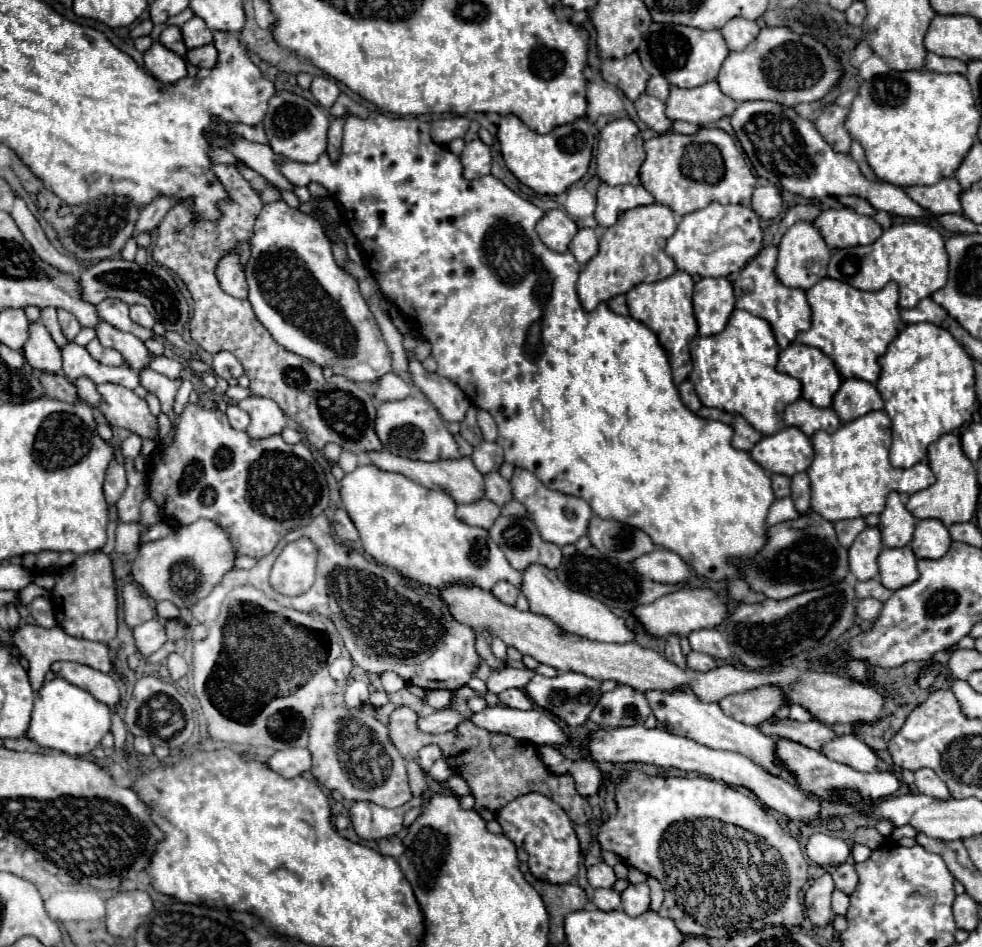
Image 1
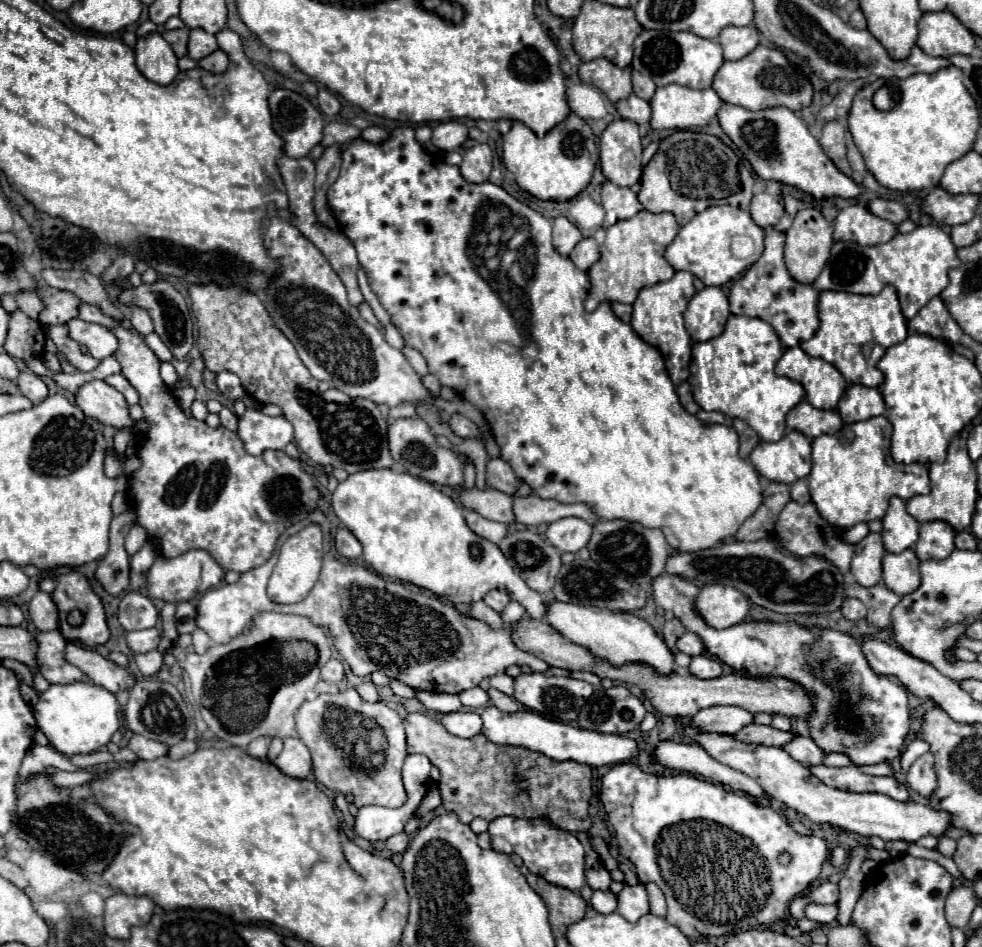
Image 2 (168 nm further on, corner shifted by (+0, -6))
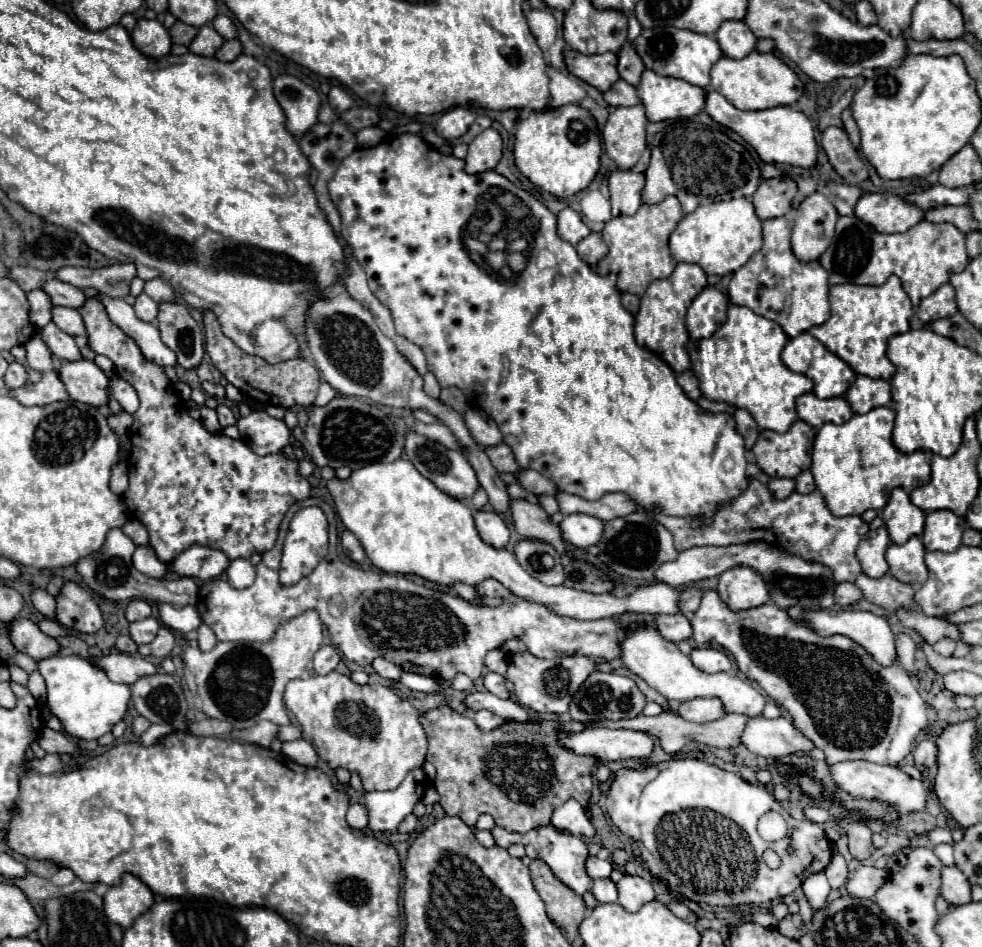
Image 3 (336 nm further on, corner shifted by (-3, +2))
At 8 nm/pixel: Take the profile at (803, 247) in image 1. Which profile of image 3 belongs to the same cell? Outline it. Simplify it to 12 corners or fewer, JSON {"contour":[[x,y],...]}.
{"contour":[[819,192],[797,208],[791,248],[803,262],[831,244],[839,214]]}

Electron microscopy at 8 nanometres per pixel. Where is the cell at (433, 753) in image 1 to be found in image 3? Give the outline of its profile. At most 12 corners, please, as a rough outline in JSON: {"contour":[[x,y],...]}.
{"contour":[[413,768],[391,792],[371,792],[373,832],[393,832],[423,798],[425,772]]}

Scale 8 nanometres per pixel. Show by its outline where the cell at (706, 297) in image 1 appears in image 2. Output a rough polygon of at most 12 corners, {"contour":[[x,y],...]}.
{"contour":[[708,286],[688,302],[686,330],[694,342],[720,336],[728,298]]}

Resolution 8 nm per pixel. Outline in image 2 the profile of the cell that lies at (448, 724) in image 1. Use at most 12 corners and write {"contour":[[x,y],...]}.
{"contour":[[472,710],[444,714],[442,724],[460,738],[482,732]]}

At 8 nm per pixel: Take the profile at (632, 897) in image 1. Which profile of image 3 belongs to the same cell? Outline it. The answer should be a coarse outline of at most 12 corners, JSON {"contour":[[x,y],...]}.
{"contour":[[625,874],[617,882],[619,904],[637,912],[655,900],[653,884]]}

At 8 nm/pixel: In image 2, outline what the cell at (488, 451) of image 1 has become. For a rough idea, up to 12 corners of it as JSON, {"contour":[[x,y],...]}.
{"contour":[[490,458],[486,484],[516,494],[522,480],[502,458]]}

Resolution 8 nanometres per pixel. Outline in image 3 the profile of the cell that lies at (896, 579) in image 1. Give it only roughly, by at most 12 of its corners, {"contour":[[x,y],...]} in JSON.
{"contour":[[917,536],[887,550],[889,572],[905,584],[927,580]]}

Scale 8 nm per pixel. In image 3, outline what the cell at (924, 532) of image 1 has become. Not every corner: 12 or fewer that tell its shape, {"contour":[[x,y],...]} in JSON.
{"contour":[[951,510],[925,516],[927,550],[955,552],[965,520]]}

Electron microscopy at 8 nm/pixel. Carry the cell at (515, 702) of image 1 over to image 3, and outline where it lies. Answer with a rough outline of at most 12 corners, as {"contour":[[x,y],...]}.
{"contour":[[493,672],[485,674],[485,688],[499,696],[509,698],[505,680]]}

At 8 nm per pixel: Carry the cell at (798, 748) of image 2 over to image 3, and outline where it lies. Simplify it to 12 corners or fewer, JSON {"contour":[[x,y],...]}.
{"contour":[[751,718],[741,740],[753,754],[781,758],[815,744],[787,718]]}

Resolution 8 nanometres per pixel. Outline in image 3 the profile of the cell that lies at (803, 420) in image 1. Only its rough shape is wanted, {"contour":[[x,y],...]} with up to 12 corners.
{"contour":[[799,396],[797,416],[819,428],[853,416],[845,398]]}

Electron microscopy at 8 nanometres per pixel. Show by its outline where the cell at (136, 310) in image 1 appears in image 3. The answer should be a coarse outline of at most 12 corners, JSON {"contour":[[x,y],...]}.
{"contour":[[137,296],[135,314],[143,322],[157,320],[157,302]]}

